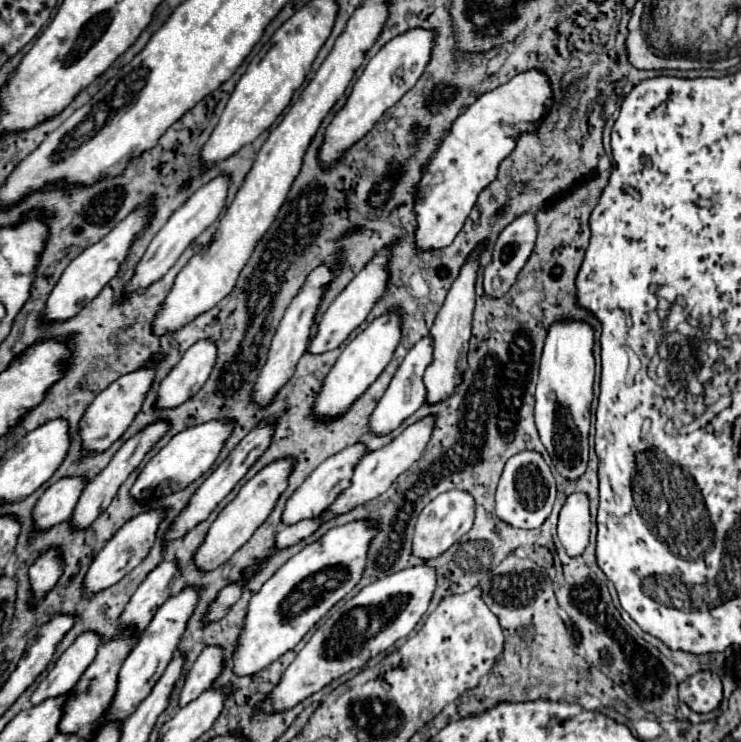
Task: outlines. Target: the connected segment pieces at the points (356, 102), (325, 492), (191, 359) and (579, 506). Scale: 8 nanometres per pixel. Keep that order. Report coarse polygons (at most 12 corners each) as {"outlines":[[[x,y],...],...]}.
{"outlines":[[[438,30],[392,38],[368,62],[320,148],[332,164],[414,84]],[[366,444],[324,460],[286,502],[282,520],[316,518],[350,486]],[[190,346],[162,380],[158,406],[194,396],[210,376],[218,346]],[[584,492],[566,498],[558,538],[580,556],[590,536],[590,504]]]}

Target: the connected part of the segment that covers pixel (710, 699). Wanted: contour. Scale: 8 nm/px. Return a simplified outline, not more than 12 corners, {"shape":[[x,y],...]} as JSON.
{"shape":[[700,670],[680,684],[680,700],[712,712],[722,700],[718,674]]}

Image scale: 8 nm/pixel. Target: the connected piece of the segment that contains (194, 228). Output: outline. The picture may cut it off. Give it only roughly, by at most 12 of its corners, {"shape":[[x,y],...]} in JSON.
{"shape":[[226,174],[172,212],[138,262],[128,292],[174,266],[224,208]]}

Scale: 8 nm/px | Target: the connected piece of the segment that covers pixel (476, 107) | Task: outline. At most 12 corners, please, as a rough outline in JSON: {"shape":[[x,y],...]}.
{"shape":[[526,70],[452,124],[418,184],[418,248],[452,244],[554,98]]}

